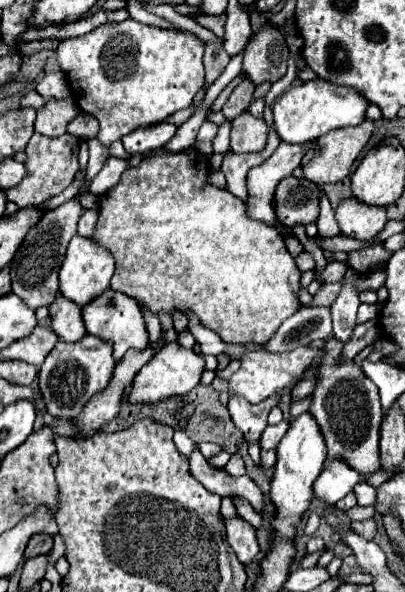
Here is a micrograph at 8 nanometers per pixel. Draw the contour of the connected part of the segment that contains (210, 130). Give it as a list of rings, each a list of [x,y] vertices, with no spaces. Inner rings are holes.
[[[204,121],[200,131],[198,131],[198,139],[196,141],[212,141],[216,137],[216,131],[218,131],[218,125],[214,125],[210,121]]]

